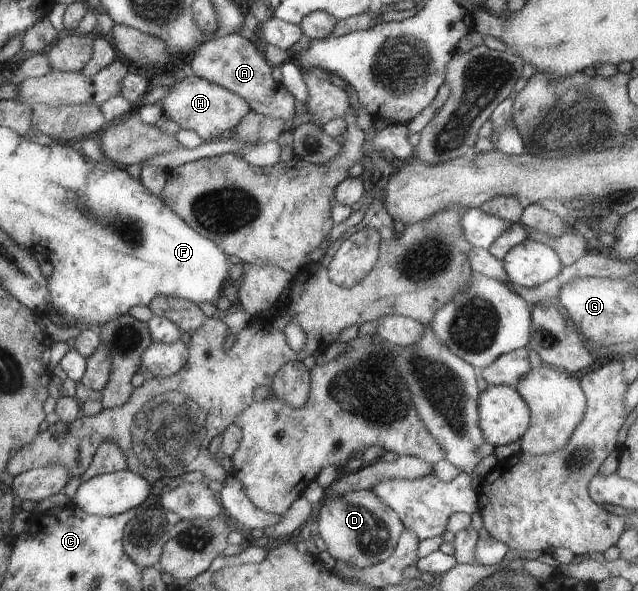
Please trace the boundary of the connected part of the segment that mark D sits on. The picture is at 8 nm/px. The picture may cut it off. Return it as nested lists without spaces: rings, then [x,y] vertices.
[[[373,490],[348,491],[342,497],[326,499],[314,530],[326,542],[328,553],[336,561],[352,567],[370,567],[393,556],[405,525],[397,511],[386,505]]]

